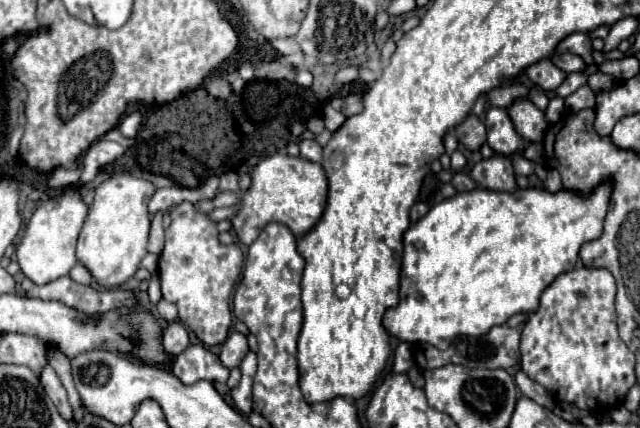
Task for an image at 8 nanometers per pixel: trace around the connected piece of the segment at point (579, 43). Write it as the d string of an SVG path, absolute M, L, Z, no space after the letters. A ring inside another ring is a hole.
M571 33L567 35L555 49L557 55L561 53L575 53L575 55L581 55L585 59L587 65L593 63L591 59L591 39L587 33Z

